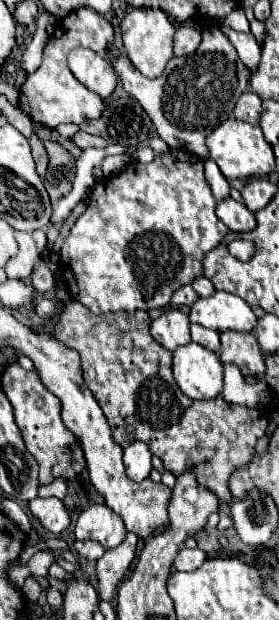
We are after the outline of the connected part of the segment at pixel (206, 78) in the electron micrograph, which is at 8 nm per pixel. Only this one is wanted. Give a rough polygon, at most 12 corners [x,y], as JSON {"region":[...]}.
{"region":[[218,28],[154,80],[114,44],[124,90],[170,148],[210,158],[206,136],[250,78]]}

